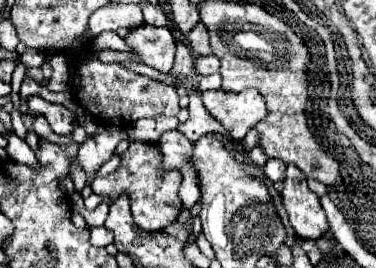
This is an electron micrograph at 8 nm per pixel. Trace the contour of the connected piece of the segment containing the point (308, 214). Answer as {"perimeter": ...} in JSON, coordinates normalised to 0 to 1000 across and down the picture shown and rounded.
{"perimeter":[[[785,616],[761,623],[750,675],[750,750],[777,802],[777,847],[803,892],[851,892],[875,858],[875,836],[851,761],[851,739],[814,690],[814,660]]]}

